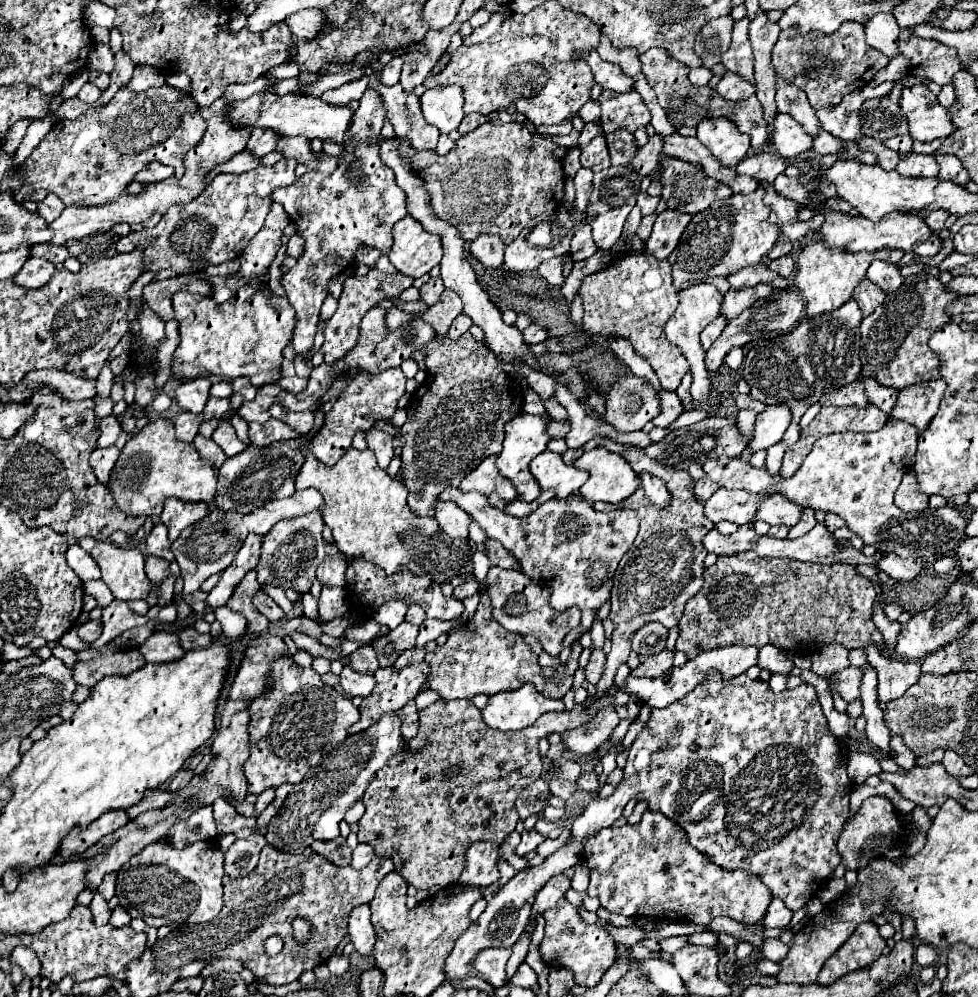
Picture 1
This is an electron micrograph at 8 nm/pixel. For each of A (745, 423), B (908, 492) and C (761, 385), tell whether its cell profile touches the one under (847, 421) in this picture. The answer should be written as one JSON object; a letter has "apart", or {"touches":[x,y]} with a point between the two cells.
{"A":"apart","B":"apart","C":{"touches":[786,451]}}

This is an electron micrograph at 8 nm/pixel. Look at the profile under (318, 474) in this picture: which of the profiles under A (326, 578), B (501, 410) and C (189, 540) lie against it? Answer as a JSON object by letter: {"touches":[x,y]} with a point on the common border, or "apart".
{"A":{"touches":[345,555]},"B":{"touches":[408,503]},"C":{"touches":[317,491]}}

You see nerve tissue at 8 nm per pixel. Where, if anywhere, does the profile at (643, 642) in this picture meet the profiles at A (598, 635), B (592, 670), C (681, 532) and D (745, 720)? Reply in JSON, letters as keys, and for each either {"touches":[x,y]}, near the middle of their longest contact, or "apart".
{"A":"apart","B":"apart","C":{"touches":[645,624]},"D":"apart"}

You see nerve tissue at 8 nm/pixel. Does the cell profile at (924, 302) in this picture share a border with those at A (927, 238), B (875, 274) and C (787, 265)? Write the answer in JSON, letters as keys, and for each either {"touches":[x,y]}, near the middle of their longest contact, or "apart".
{"A":"apart","B":{"touches":[896,289]},"C":"apart"}

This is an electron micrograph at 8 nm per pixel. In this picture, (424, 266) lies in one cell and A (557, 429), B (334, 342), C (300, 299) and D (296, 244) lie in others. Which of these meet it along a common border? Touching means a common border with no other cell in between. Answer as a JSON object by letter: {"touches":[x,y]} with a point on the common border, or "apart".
{"A":"apart","B":{"touches":[405,274]},"C":{"touches":[392,233]},"D":"apart"}

